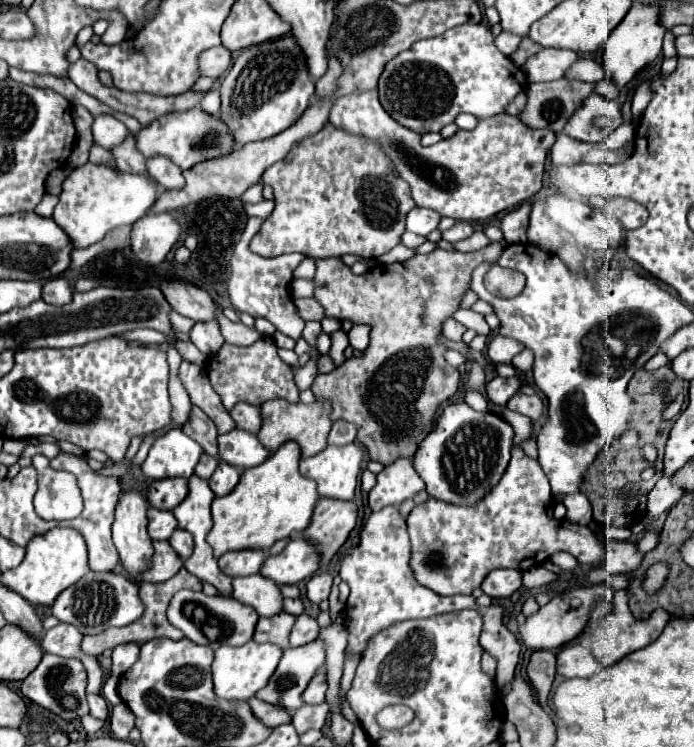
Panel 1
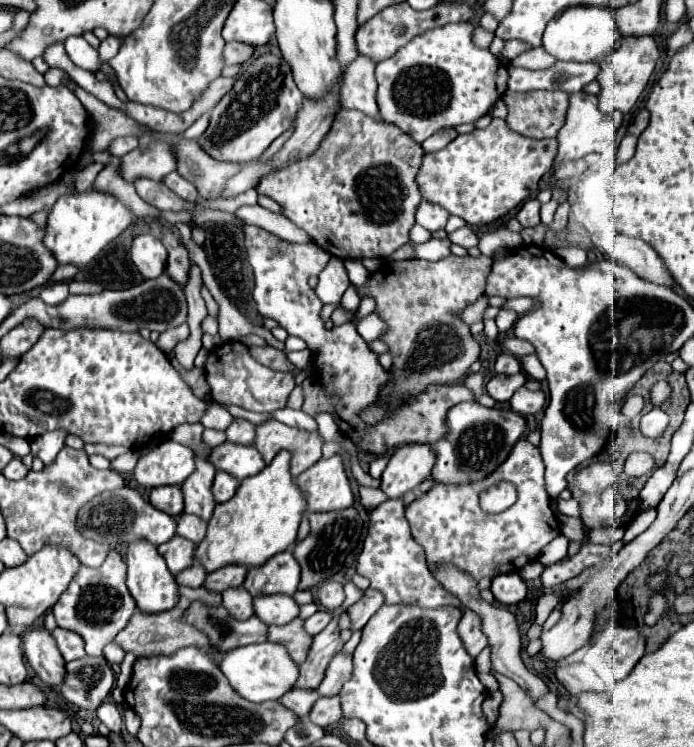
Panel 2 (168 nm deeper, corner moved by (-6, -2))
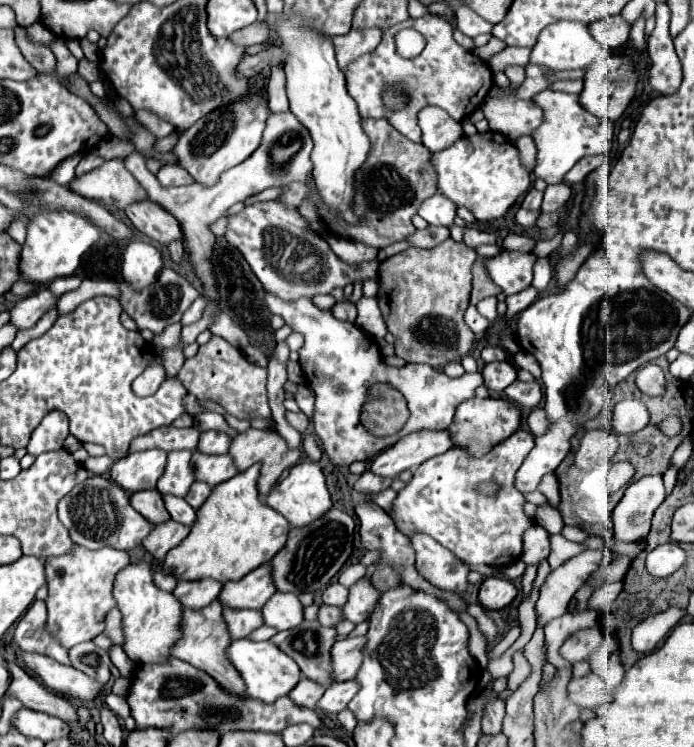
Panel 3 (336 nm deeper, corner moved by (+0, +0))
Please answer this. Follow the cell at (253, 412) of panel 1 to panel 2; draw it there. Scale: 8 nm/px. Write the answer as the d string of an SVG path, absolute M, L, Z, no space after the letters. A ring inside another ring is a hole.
M235 419L227 429L227 443L235 443L235 445L251 445L255 439L255 425L251 425L249 421L243 419Z

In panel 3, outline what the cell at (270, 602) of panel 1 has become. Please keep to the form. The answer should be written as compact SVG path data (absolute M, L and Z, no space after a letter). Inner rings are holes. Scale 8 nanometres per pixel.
M277 591L261 609L263 621L269 627L275 627L277 631L291 629L293 625L299 625L303 619L303 605L297 599L295 593L281 593Z

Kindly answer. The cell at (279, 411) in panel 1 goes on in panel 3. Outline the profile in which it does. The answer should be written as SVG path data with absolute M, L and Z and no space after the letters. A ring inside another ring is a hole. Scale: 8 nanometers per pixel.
M247 429L245 433L239 433L229 451L241 471L249 469L253 463L263 463L259 477L263 497L269 495L281 473L295 467L303 457L301 449L291 449L277 431L267 429Z

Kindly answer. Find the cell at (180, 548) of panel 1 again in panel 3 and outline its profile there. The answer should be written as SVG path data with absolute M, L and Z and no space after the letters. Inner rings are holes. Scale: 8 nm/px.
M165 497L165 507L167 507L167 511L169 511L173 521L183 523L187 527L193 527L197 523L197 511L185 499Z

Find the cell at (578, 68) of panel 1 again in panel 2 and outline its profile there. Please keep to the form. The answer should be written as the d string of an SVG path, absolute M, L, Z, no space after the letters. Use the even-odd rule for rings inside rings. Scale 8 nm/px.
M557 61L547 71L529 71L519 67L509 67L509 89L547 89L547 91L581 91L599 73L597 63L565 63Z

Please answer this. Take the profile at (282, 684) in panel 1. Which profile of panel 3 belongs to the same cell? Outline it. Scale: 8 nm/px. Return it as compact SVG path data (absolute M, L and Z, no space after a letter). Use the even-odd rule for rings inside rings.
M359 579L351 587L347 603L341 607L343 621L351 621L355 625L361 621L367 621L369 613L373 611L373 605L379 601L379 597L381 597L381 593L377 593L377 589L373 589L369 585L369 579Z

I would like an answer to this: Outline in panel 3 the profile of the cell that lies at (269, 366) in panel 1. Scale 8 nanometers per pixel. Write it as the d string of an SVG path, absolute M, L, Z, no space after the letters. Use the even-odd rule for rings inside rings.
M211 337L207 345L199 347L199 353L185 361L177 379L185 385L189 393L197 399L213 399L229 409L229 415L239 419L243 417L271 417L269 399L267 399L267 369L259 367L241 353L241 349L233 347L221 337Z

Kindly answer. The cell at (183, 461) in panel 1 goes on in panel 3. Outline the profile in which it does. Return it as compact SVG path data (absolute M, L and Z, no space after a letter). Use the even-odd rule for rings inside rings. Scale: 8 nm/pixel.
M147 449L129 453L111 467L111 479L121 485L125 491L135 493L143 489L153 489L161 475L165 473L167 451Z

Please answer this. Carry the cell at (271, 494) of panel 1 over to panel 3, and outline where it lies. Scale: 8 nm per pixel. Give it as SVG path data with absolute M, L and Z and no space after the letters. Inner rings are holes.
M257 463L237 477L215 485L209 501L197 511L197 525L193 525L189 537L181 545L169 551L163 567L175 569L175 575L181 581L211 577L225 583L229 579L241 579L245 573L257 569L257 565L271 561L271 557L283 549L291 525L281 513L261 501L257 489L259 475L261 465Z

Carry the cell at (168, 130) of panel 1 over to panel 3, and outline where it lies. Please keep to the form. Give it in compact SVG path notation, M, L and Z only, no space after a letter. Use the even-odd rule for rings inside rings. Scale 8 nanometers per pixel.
M123 159L105 161L91 173L75 177L69 187L87 199L101 199L103 203L117 205L121 209L149 199L145 187L125 167Z

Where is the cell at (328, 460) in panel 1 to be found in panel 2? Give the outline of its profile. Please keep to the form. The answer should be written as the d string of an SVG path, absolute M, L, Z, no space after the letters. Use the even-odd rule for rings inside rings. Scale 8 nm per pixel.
M341 455L319 459L313 467L297 477L299 489L305 493L307 511L337 511L353 505L353 493Z

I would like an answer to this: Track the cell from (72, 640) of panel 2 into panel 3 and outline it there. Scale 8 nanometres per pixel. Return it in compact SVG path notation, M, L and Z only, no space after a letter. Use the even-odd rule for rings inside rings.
M35 601L25 617L17 623L15 629L15 641L23 651L35 651L35 653L45 653L53 657L55 661L67 665L67 649L61 647L57 637L45 627L45 601Z

